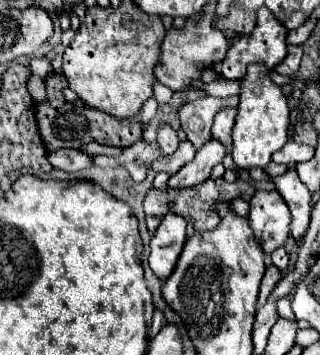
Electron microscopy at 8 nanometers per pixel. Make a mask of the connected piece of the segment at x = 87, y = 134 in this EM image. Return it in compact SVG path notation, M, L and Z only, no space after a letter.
M49 72L47 76L47 104L37 106L37 126L41 132L41 138L47 146L47 150L57 150L57 148L81 148L89 142L99 142L105 146L115 146L115 148L129 148L143 136L143 126L141 122L135 122L133 118L119 120L111 114L105 114L101 110L89 108L89 106L73 106L65 100L63 88L67 88L67 78L63 72Z

